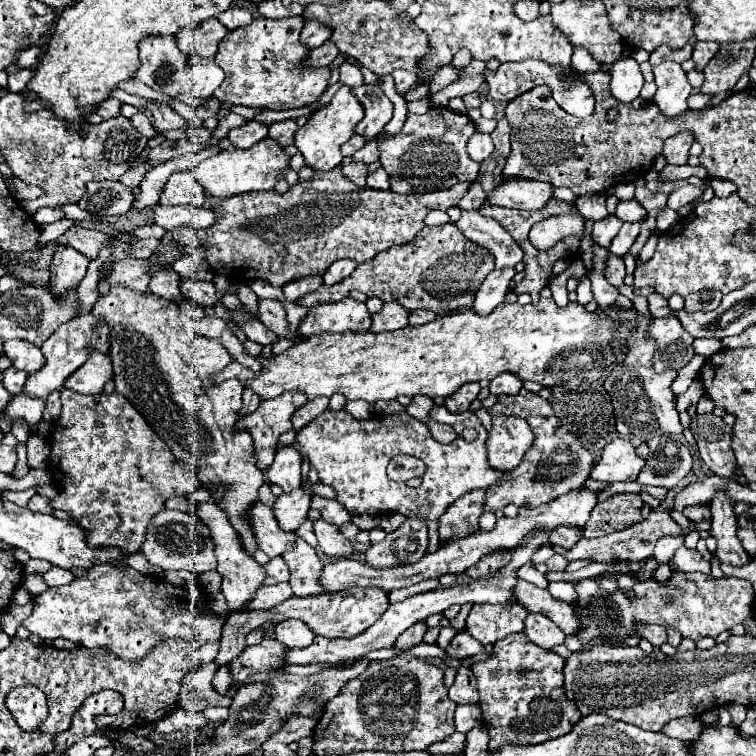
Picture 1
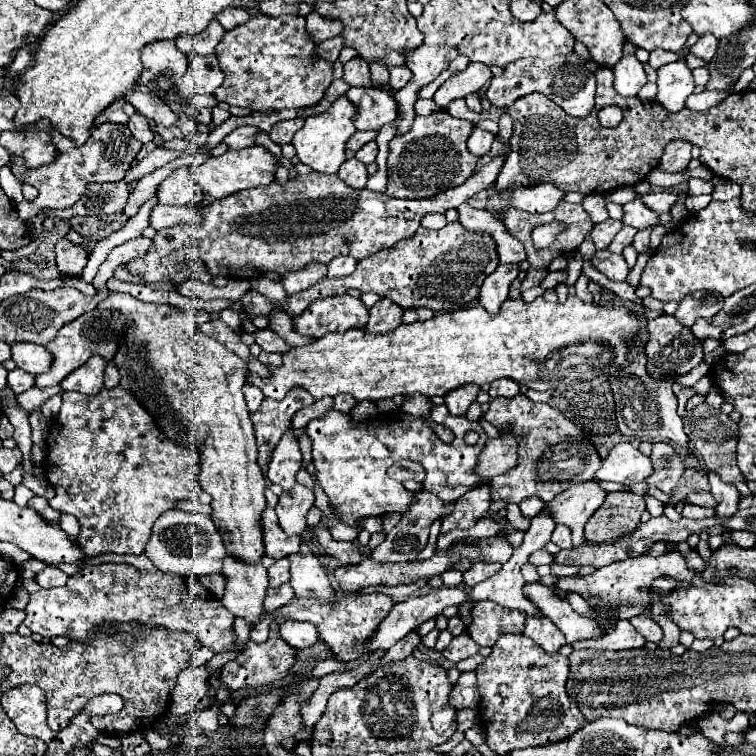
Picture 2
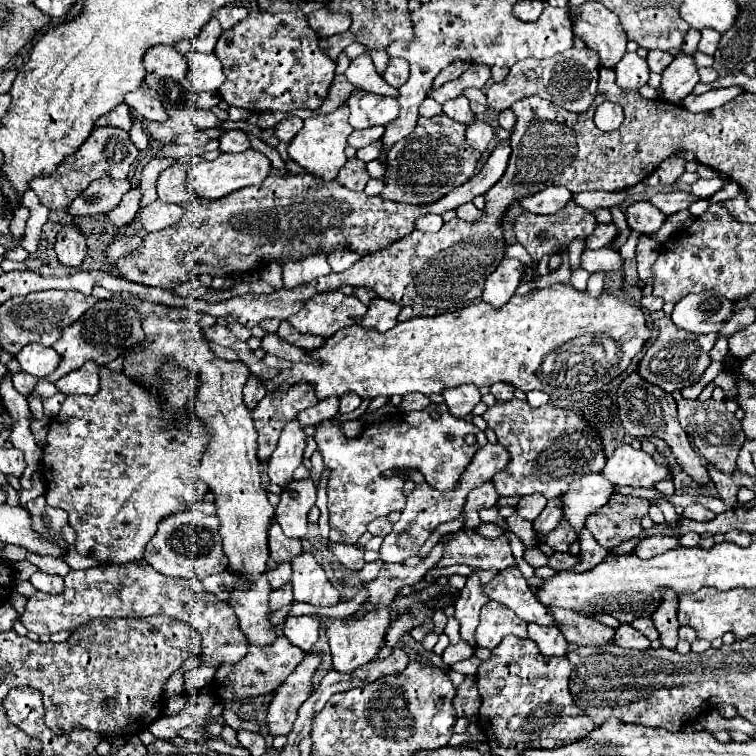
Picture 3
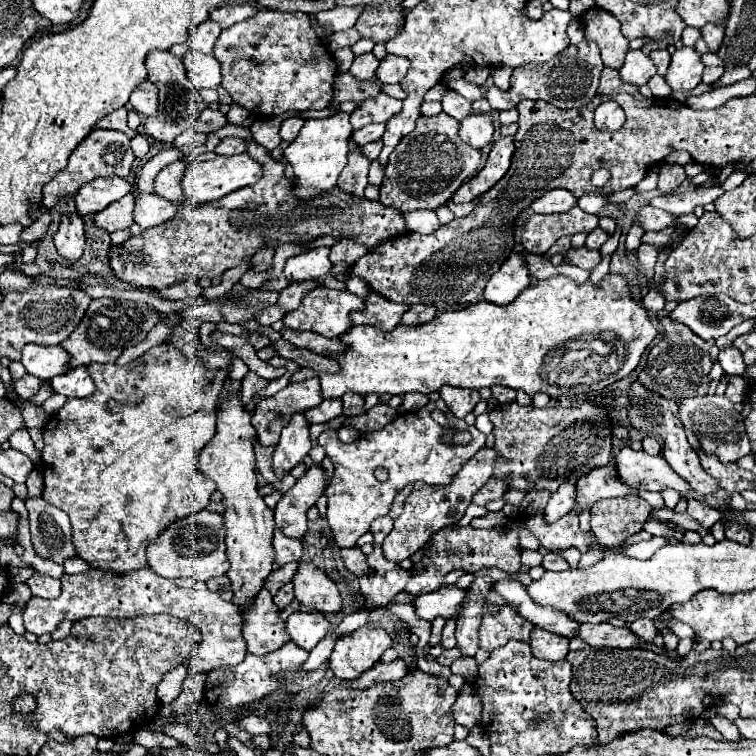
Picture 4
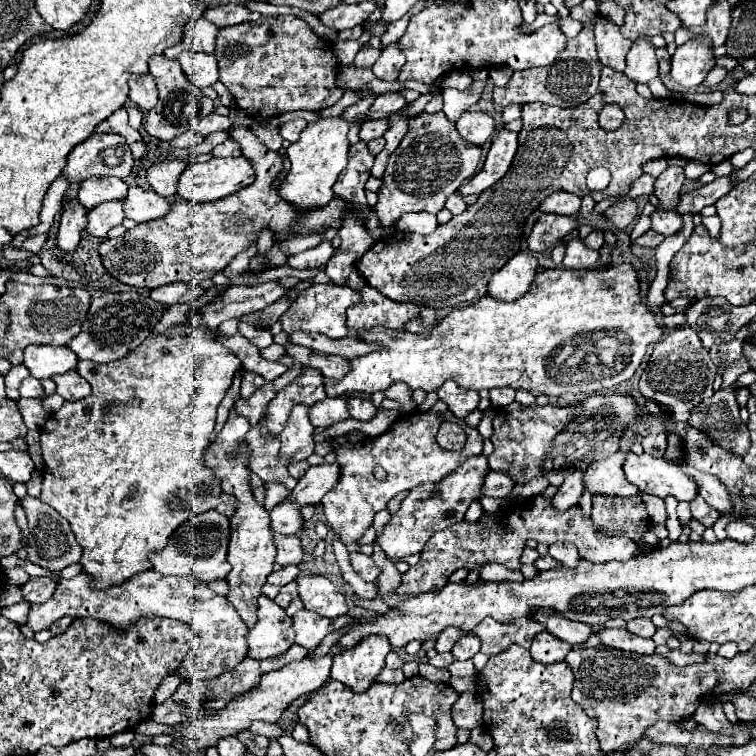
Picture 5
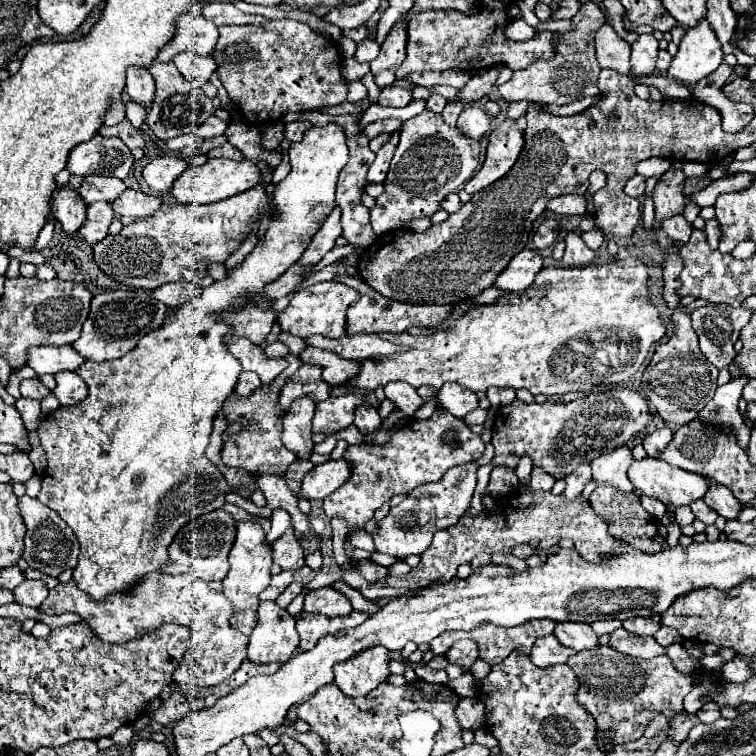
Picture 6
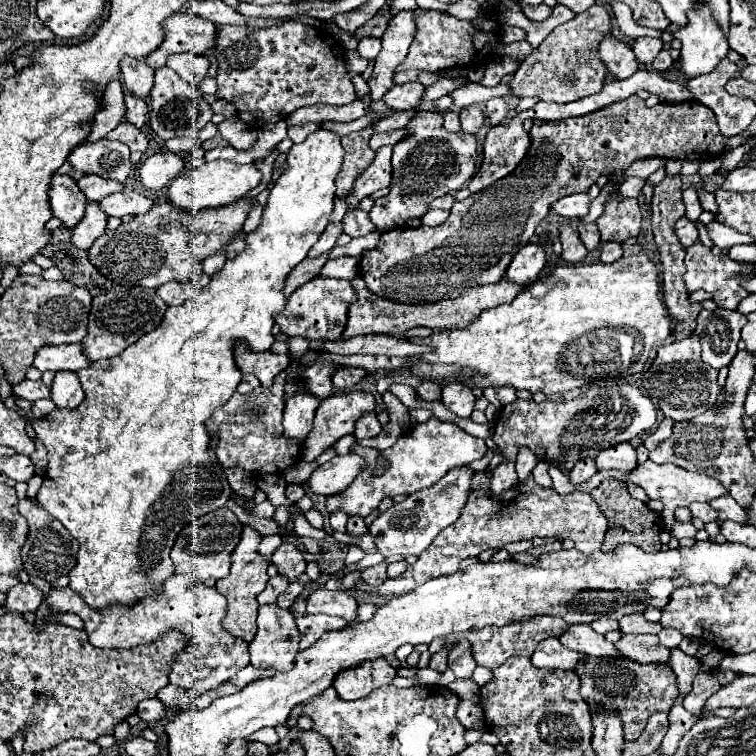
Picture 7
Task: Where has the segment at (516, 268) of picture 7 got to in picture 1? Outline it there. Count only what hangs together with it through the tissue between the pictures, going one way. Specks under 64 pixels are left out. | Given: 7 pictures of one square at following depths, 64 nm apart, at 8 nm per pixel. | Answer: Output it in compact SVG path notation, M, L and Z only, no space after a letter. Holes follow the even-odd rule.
M514 268L492 270L492 272L484 278L484 284L478 288L472 310L474 310L478 316L484 316L484 314L492 312L498 304L502 304L506 292L508 292L508 284L510 284L510 280L514 278L514 274L516 274Z

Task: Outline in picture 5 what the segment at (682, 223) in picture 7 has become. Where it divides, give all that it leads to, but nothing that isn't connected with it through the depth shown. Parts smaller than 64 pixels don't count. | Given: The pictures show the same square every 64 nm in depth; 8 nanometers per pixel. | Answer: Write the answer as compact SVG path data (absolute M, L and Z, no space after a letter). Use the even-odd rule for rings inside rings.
M654 210L650 214L650 220L652 220L652 230L664 236L670 236L682 228L682 216L672 210Z

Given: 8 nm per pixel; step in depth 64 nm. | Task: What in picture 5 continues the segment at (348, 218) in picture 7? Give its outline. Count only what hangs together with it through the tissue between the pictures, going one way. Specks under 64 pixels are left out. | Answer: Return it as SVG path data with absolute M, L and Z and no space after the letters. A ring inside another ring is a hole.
M356 142L350 146L350 158L348 166L344 172L340 172L336 184L334 184L334 194L340 198L366 206L366 196L364 196L364 186L370 176L370 168L374 164L374 158L370 156L366 142ZM346 220L344 228L338 232L338 238L340 238L340 246L336 248L336 252L342 254L352 252L362 256L374 244L374 240L364 232L364 224L360 224L360 220Z

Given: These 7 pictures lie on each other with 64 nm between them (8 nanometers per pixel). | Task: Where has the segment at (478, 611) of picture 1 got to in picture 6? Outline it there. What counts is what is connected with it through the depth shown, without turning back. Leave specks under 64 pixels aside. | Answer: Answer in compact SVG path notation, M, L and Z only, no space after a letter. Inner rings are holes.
M528 620L514 628L500 628L496 624L480 624L470 632L470 638L478 642L480 658L490 666L504 660L512 650L530 652L536 638L552 634L554 620Z

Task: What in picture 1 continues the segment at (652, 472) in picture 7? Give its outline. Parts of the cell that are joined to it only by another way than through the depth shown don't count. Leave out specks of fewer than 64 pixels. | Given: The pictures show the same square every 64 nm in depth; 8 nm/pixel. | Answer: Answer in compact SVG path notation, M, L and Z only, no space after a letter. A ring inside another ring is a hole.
M612 440L604 452L600 462L592 468L590 478L600 482L634 482L644 466L644 460L636 456L634 446L628 440Z

